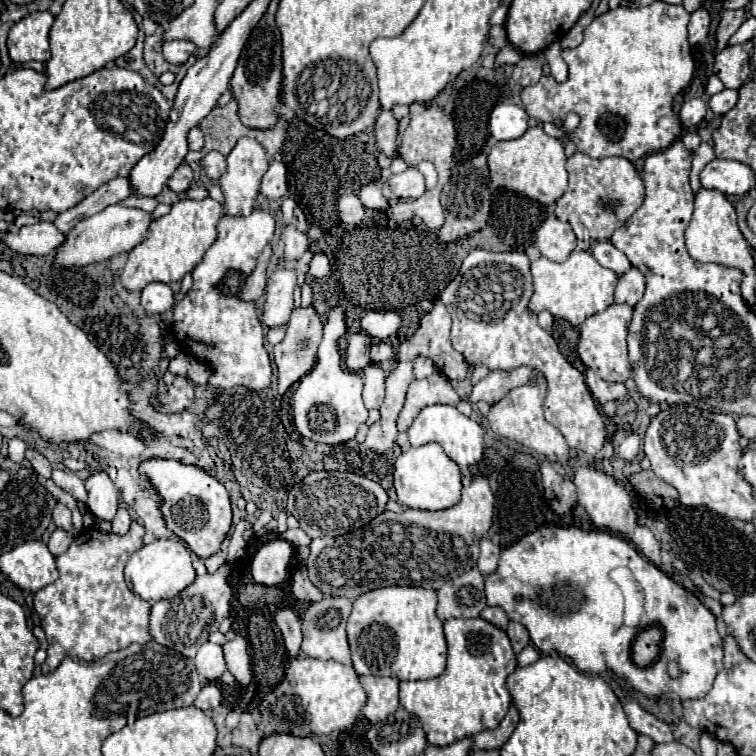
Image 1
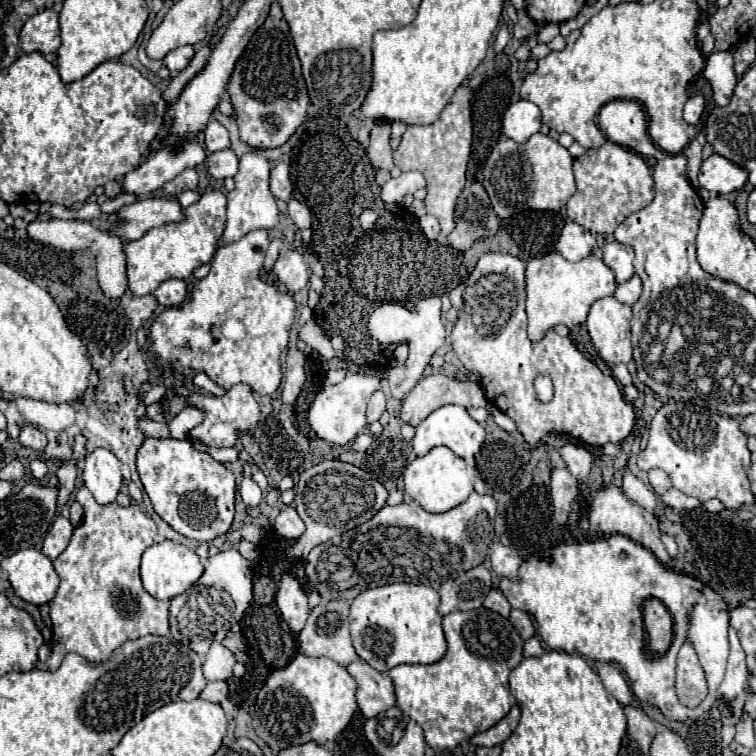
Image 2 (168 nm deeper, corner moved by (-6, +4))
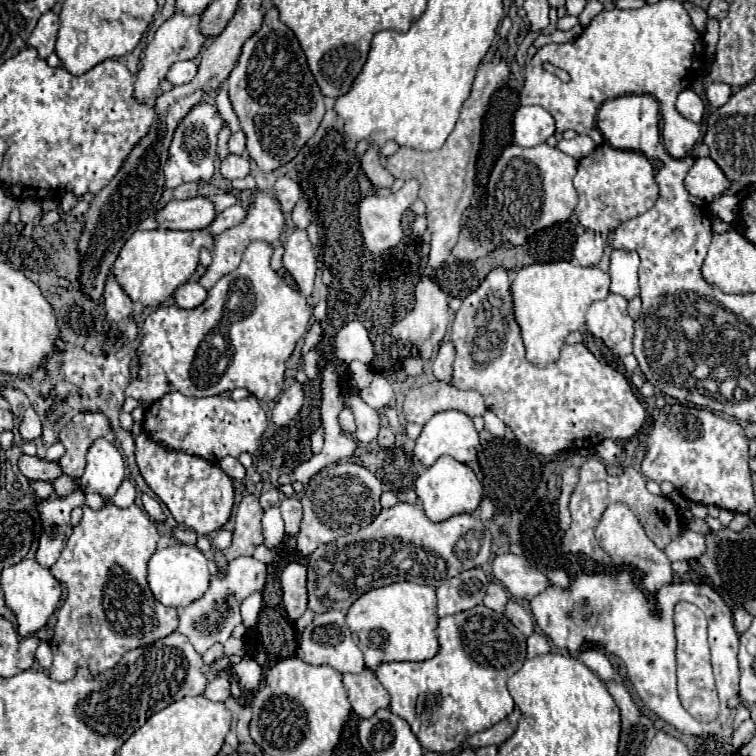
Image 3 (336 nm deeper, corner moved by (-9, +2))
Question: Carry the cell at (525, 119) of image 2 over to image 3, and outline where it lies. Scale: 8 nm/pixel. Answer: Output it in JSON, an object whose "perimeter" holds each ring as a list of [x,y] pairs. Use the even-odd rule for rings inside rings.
{"perimeter":[[[522,106],[514,116],[514,142],[518,146],[542,144],[554,130],[554,118],[542,106]]]}

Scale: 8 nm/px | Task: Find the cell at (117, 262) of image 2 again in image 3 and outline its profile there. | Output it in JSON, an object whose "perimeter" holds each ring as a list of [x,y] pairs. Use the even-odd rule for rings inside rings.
{"perimeter":[[[114,276],[108,278],[106,290],[104,290],[104,308],[106,308],[106,320],[110,324],[120,324],[122,320],[132,316],[132,300],[120,290],[120,284]]]}

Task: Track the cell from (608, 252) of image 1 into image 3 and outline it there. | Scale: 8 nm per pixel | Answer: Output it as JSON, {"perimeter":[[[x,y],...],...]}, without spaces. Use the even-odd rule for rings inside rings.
{"perimeter":[[[614,250],[610,256],[610,292],[620,294],[626,300],[632,300],[640,294],[638,288],[638,266],[640,258],[636,252],[628,250]]]}

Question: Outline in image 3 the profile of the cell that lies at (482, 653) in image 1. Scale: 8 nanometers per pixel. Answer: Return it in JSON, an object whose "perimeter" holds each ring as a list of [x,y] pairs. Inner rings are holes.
{"perimeter":[[[478,604],[470,610],[444,616],[436,628],[440,650],[434,658],[422,662],[382,662],[374,674],[390,694],[390,712],[410,724],[424,750],[452,752],[460,748],[464,738],[488,730],[514,710],[514,700],[506,688],[506,680],[526,660],[526,636],[504,616]]]}

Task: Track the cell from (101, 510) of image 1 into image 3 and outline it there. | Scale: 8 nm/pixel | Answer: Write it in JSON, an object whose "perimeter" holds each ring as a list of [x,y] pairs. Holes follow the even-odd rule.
{"perimeter":[[[96,438],[86,454],[86,472],[80,478],[80,490],[84,494],[98,492],[102,496],[112,496],[124,480],[126,466],[124,458],[106,438]]]}

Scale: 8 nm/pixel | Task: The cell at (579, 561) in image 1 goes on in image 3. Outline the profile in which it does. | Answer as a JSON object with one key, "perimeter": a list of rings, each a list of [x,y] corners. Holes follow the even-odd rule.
{"perimeter":[[[616,570],[614,574],[610,572],[602,572],[602,574],[578,574],[576,578],[572,578],[570,588],[568,590],[560,590],[558,586],[548,588],[544,594],[536,596],[530,602],[532,614],[540,626],[540,630],[554,642],[554,646],[564,648],[568,652],[572,650],[588,650],[590,642],[598,644],[602,648],[606,648],[608,652],[616,654],[620,660],[624,660],[626,668],[628,668],[628,678],[634,686],[634,690],[638,692],[642,704],[652,710],[658,718],[662,718],[664,722],[672,724],[676,730],[684,732],[684,734],[692,734],[692,736],[718,736],[724,722],[730,716],[730,708],[728,708],[728,700],[732,696],[738,694],[738,678],[740,678],[740,668],[738,668],[738,632],[734,628],[732,622],[732,610],[724,604],[724,600],[706,584],[694,584],[694,582],[682,582],[682,584],[668,584],[662,586],[660,592],[656,594],[644,594],[640,590],[638,584],[634,584],[632,574],[628,574],[626,570]],[[686,600],[692,602],[696,606],[700,606],[708,618],[710,624],[710,650],[712,650],[712,668],[714,668],[714,678],[716,678],[716,686],[718,686],[718,696],[720,696],[720,704],[722,704],[722,712],[718,716],[716,722],[712,724],[700,724],[696,722],[692,716],[688,716],[688,712],[684,712],[680,698],[678,698],[678,690],[676,690],[676,638],[674,638],[674,606],[676,602]]]}

